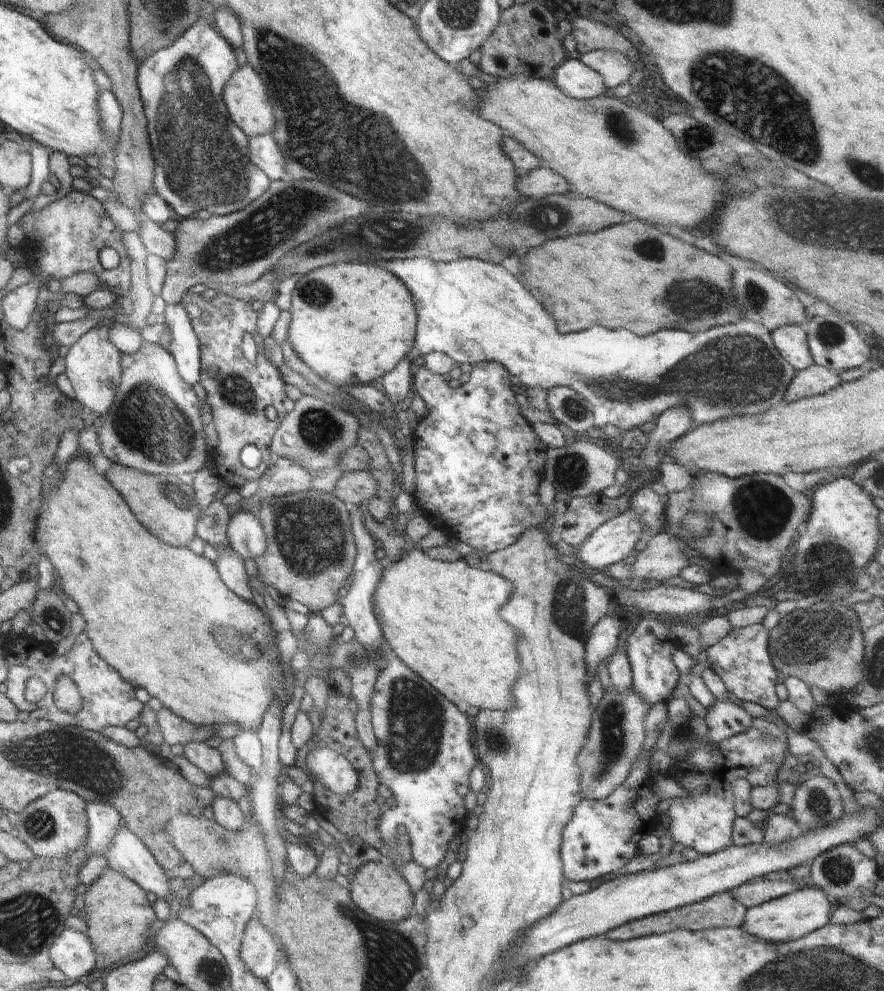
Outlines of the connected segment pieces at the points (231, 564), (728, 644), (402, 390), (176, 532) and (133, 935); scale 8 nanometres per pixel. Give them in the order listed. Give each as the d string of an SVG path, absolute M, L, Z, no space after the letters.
M234 550L232 554L224 552L219 558L217 571L224 584L238 598L242 598L242 600L246 600L250 604L254 603L254 594L249 583L249 576L244 568L244 559L237 555Z
M762 623L748 627L732 627L728 636L707 648L707 654L711 663L710 671L722 679L727 692L734 694L738 700L754 702L766 709L772 709L780 703L774 688L781 677L770 660L768 641L769 631Z
M404 356L390 372L380 378L379 388L392 403L398 407L404 406L407 396L413 388L413 375L410 372L408 356Z
M114 462L105 476L122 496L126 496L130 508L138 512L138 520L142 520L142 524L146 524L150 534L154 534L158 540L172 546L188 546L197 536L196 524L202 508L195 502L190 488L185 487L178 477L146 474L117 462Z
M106 868L99 878L87 886L83 899L82 915L87 926L85 933L90 937L97 953L95 971L110 968L112 964L118 964L120 960L147 947L150 924L157 920L157 917L153 904L146 900L146 892L141 885L115 870Z

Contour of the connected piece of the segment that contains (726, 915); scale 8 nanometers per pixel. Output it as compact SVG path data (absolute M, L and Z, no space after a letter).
M728 890L728 892L722 892L722 894L715 894L714 896L710 896L710 898L706 898L706 900L702 900L702 902L696 902L669 911L640 917L618 928L609 930L604 936L618 942L642 938L642 936L666 934L666 932L678 930L678 928L682 928L682 930L692 930L692 932L702 932L702 930L708 930L708 928L742 927L747 908L740 900L736 900L736 898L732 896L732 891L733 890Z

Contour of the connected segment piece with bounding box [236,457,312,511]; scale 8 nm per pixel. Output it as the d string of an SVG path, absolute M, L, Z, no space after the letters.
M280 457L273 460L259 480L259 488L252 496L236 500L238 509L255 511L258 504L268 498L306 492L312 478L304 466L292 462L290 458Z

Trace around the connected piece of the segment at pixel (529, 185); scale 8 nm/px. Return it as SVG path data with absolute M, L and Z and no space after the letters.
M548 167L536 168L536 170L528 172L528 176L520 178L518 190L524 196L530 196L530 194L538 196L540 192L547 195L571 193L568 182Z

